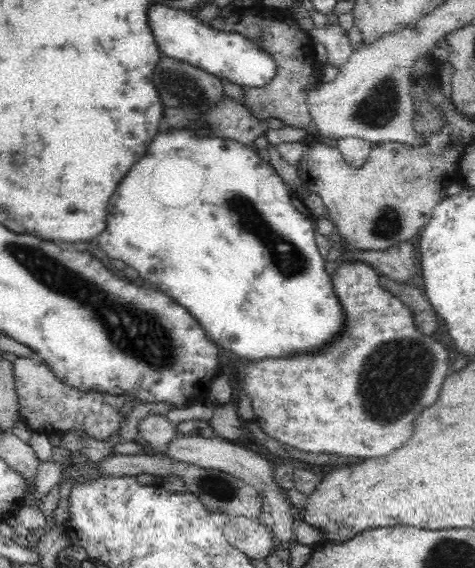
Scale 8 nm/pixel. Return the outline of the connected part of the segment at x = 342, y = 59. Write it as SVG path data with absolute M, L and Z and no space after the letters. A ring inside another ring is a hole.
M339 25L324 26L314 28L308 32L314 44L323 44L327 49L328 57L326 62L337 67L341 67L352 54L352 44L348 33Z

